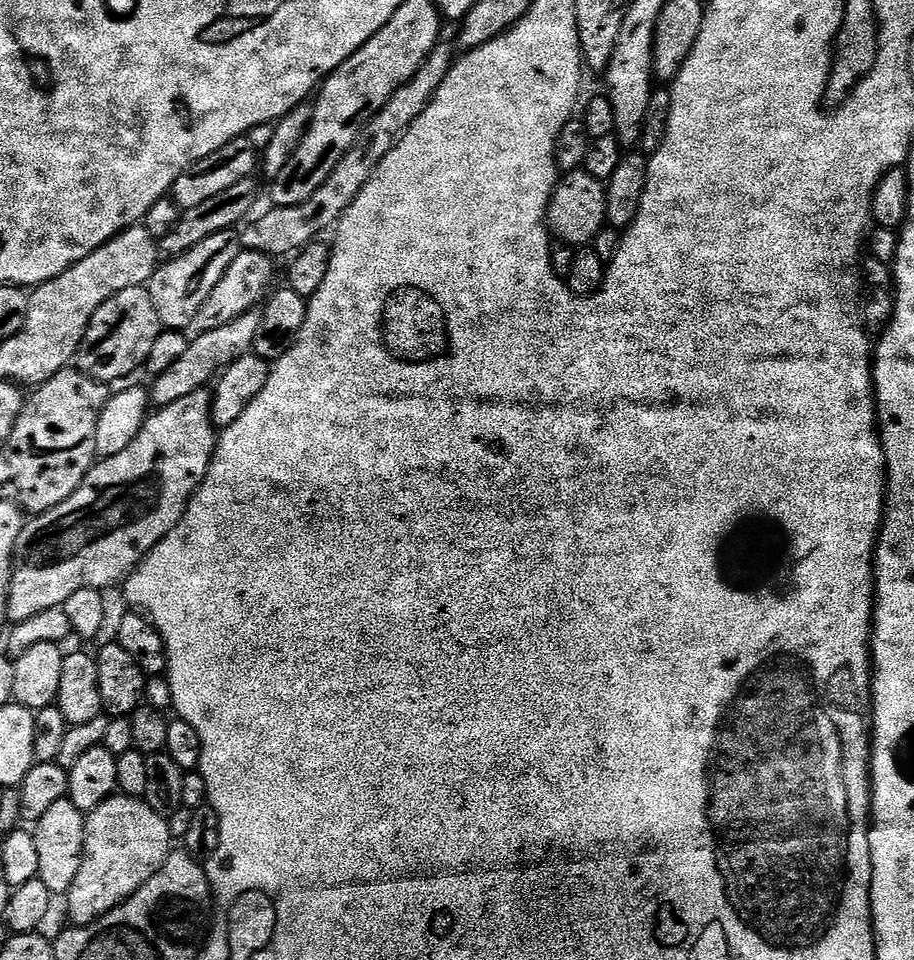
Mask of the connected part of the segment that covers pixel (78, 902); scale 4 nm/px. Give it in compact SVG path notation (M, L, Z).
M117 794L111 796L106 802L102 802L102 806L98 806L94 811L87 813L84 821L84 861L82 866L78 870L78 878L74 878L72 883L72 889L66 894L66 900L68 900L68 916L73 925L79 926L81 924L92 924L98 918L102 918L106 914L110 914L110 910L114 910L119 904L124 904L129 900L132 895L141 888L145 882L150 879L153 874L159 868L164 867L164 863L168 860L168 853L173 851L174 839L171 836L171 832L168 829L168 822L165 817L159 816L156 811L150 807L143 798L137 798L135 796L126 796L123 794Z

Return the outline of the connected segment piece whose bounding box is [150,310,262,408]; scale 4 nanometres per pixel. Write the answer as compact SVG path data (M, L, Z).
M253 310L242 314L242 318L234 318L226 326L218 326L218 330L206 330L193 335L186 346L186 354L170 366L161 376L155 377L150 384L150 400L156 408L170 406L170 402L179 402L186 394L194 394L200 388L208 388L238 358L249 355L254 346L254 338L258 338L258 326L262 323L262 311Z

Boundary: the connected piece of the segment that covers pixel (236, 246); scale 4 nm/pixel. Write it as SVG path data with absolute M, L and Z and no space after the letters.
M229 230L210 234L210 238L198 242L194 250L173 260L163 261L146 285L154 302L154 310L158 310L161 325L168 330L191 329L198 310L202 310L202 302L210 298L214 286L218 286L222 274L230 270L230 262L238 258L241 250L239 231Z

